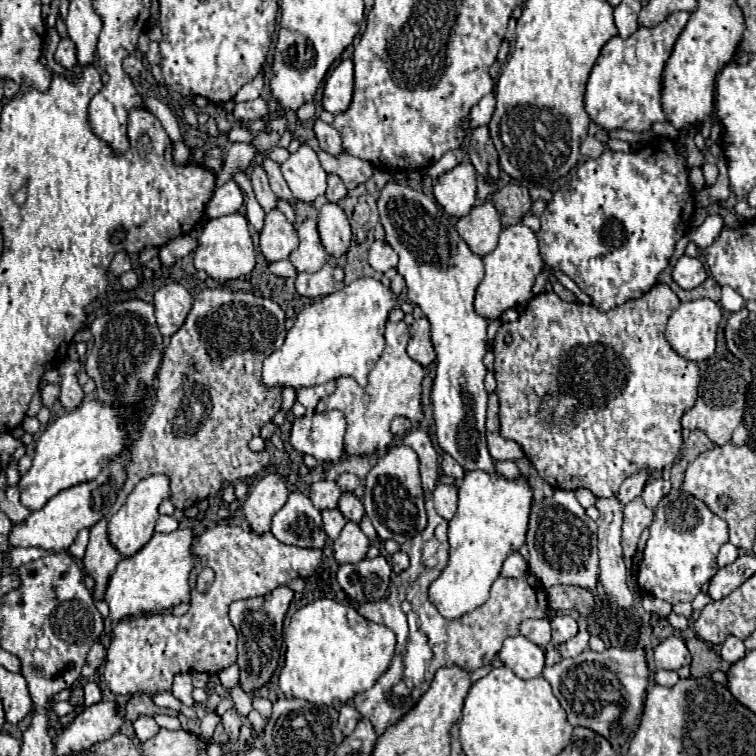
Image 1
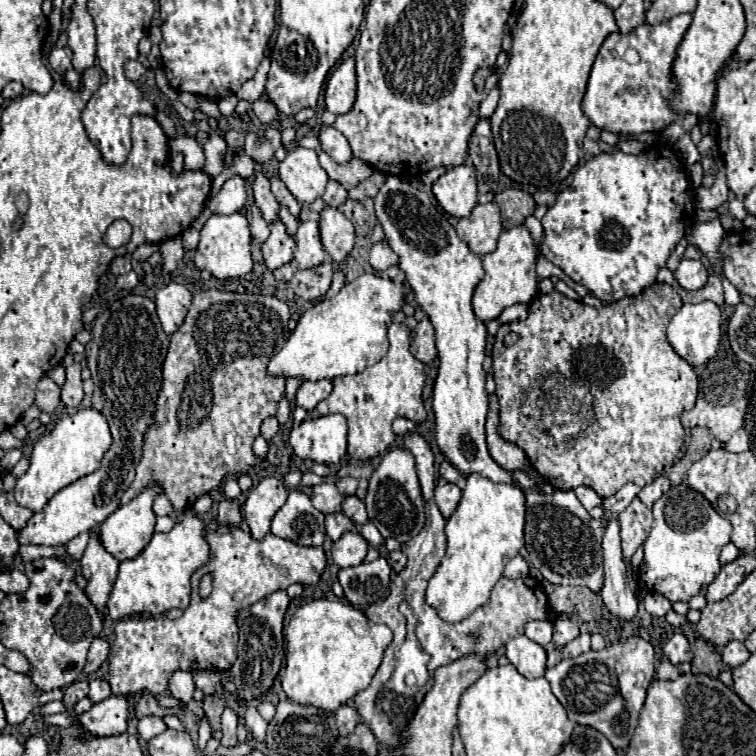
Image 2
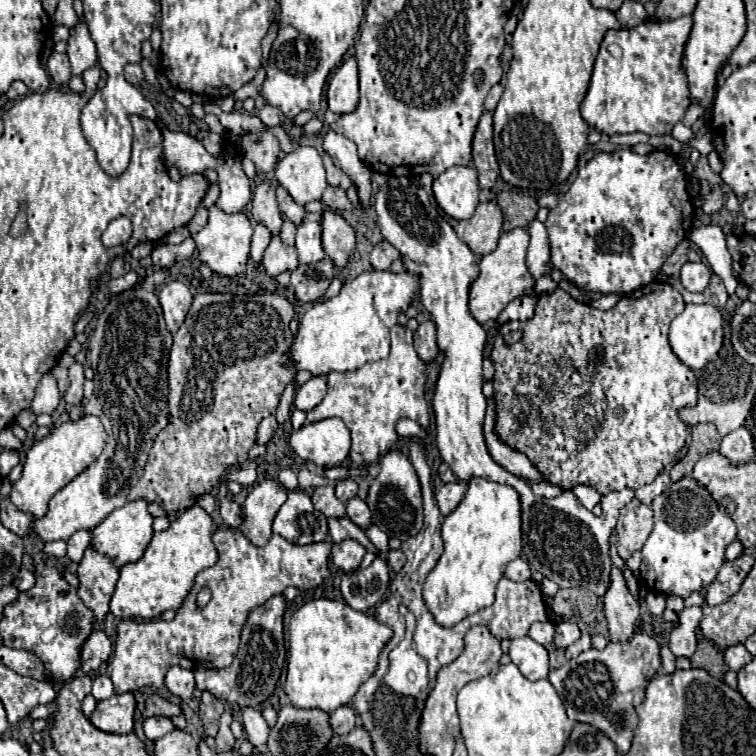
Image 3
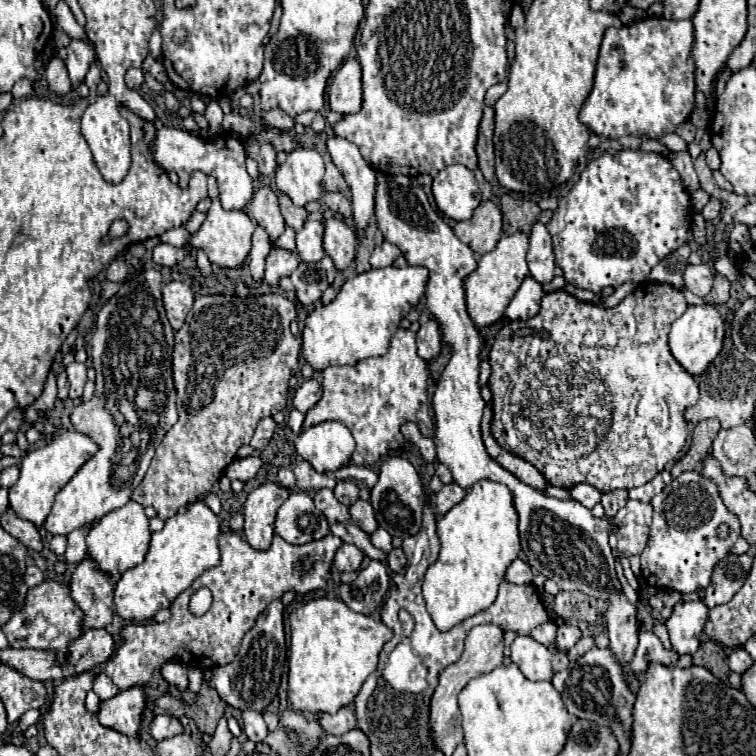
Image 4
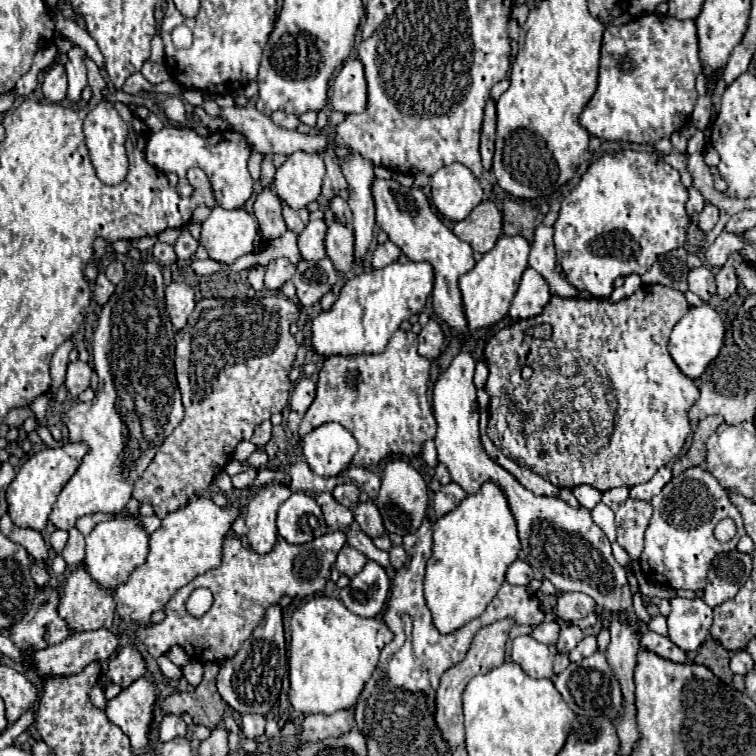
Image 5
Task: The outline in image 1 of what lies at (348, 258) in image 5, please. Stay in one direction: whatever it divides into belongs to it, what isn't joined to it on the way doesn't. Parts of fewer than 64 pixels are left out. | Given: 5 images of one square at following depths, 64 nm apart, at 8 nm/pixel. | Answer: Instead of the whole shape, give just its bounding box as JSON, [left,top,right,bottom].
[318,202,352,258]

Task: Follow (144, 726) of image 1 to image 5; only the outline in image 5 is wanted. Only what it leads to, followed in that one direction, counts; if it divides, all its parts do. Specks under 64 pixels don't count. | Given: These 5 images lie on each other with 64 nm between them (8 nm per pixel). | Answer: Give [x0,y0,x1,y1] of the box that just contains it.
[160,714,188,742]

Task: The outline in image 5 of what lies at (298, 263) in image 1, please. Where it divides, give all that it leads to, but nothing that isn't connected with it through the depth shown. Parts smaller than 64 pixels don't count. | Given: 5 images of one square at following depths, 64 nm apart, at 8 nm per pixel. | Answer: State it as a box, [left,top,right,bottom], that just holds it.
[298,220,326,260]

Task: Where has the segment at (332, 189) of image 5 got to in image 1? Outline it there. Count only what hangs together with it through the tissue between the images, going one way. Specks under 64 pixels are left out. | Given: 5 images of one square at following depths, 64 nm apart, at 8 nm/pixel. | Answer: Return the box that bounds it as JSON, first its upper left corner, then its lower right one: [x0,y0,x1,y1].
[318,152,374,190]

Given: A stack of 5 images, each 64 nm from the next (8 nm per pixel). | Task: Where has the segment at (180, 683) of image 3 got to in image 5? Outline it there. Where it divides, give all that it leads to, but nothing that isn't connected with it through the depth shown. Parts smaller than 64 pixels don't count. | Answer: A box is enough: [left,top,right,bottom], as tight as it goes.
[156,656,182,678]

